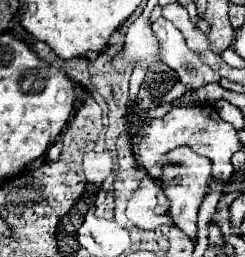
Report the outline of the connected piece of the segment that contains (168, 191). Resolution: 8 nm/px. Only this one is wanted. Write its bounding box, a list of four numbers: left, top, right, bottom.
[157,145,213,241]

